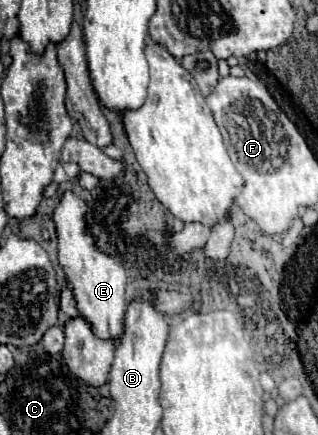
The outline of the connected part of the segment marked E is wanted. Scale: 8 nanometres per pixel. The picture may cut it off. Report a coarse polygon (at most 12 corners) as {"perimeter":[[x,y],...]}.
{"perimeter":[[87,203],[55,205],[59,263],[99,339],[123,333],[125,271],[99,251]]}

